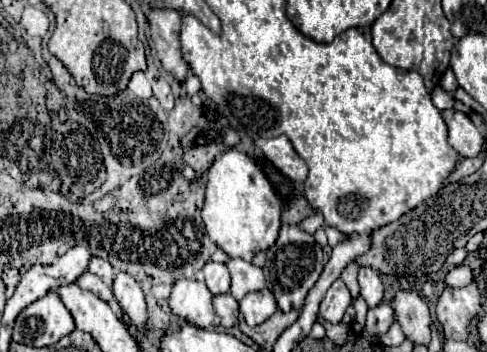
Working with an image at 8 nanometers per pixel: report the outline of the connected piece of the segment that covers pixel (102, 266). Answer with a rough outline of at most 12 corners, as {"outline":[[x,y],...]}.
{"outline":[[90,259],[88,273],[112,285],[114,271],[108,261]]}

